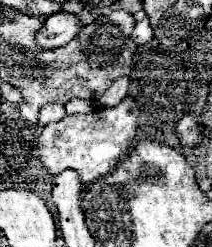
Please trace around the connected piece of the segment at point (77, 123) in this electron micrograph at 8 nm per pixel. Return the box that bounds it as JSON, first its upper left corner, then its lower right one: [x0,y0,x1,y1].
[37,97,139,183]

